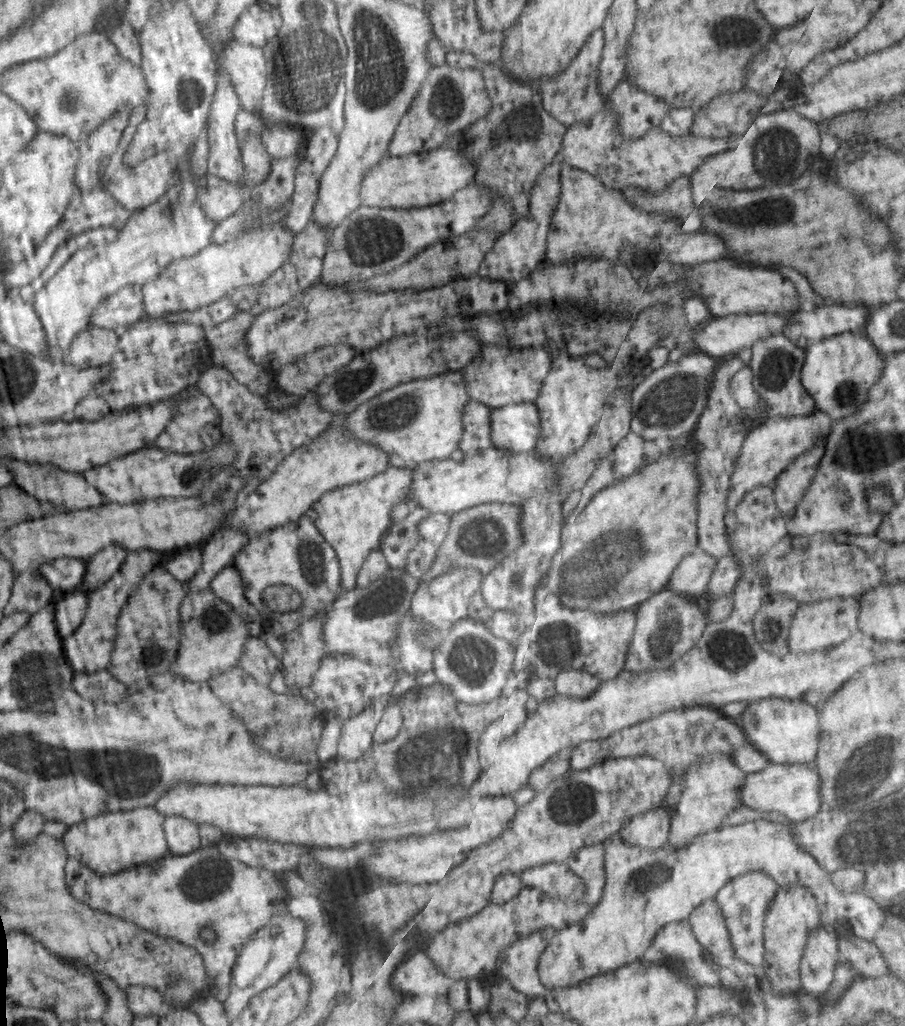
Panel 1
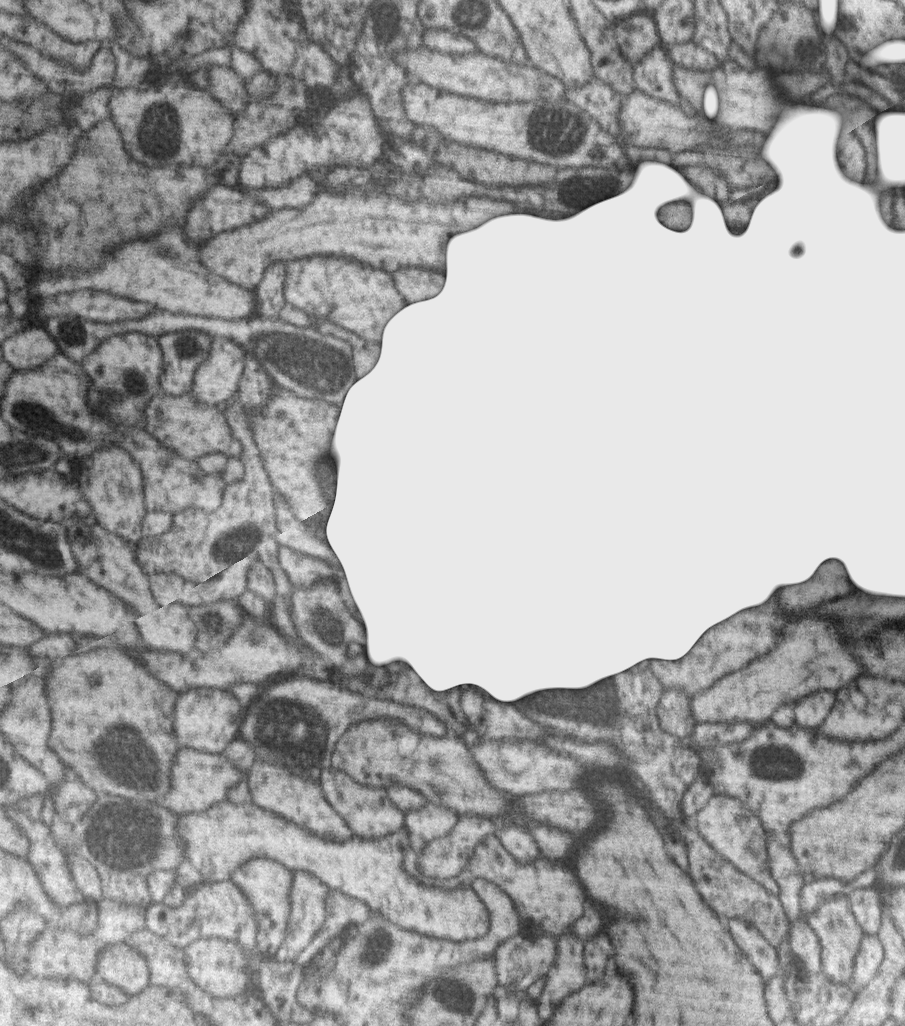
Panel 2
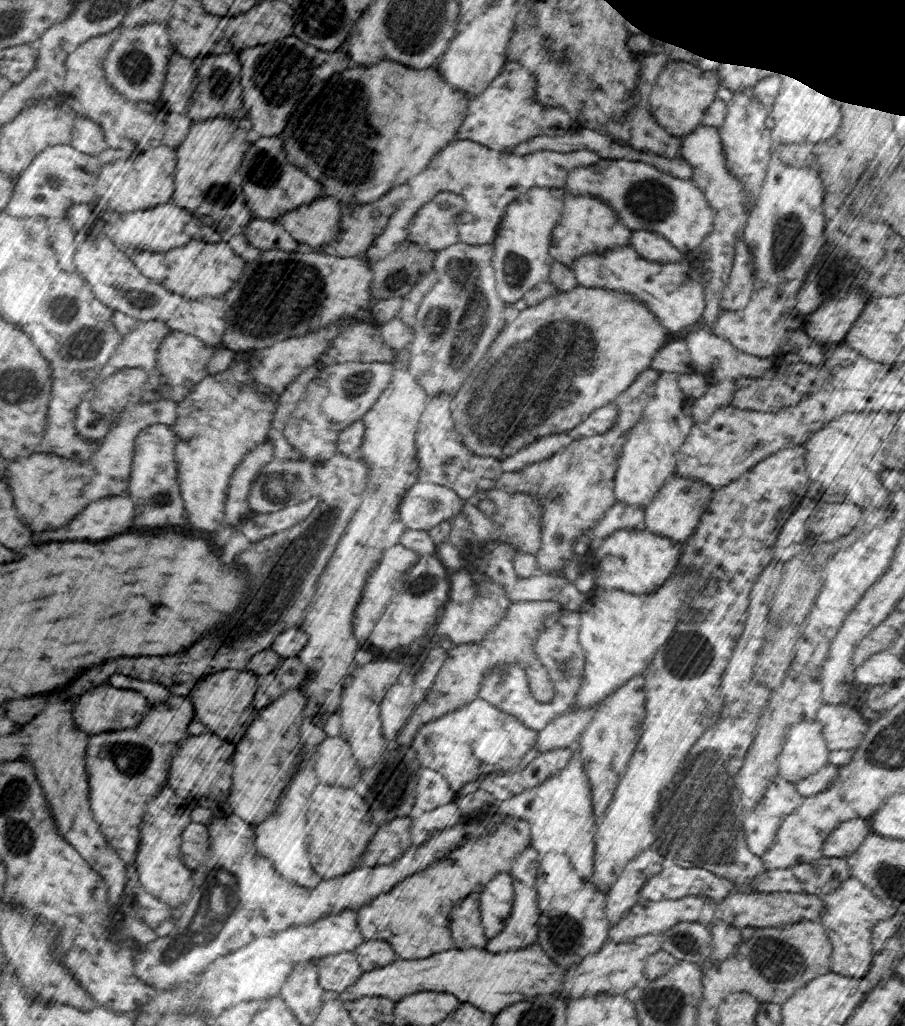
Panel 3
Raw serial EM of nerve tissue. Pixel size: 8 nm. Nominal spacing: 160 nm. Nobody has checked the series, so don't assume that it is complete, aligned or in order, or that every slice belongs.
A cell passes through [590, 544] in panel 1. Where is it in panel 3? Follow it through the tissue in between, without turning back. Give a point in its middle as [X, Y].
[574, 353]

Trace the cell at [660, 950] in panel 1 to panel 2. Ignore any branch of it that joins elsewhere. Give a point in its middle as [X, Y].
[342, 911]

